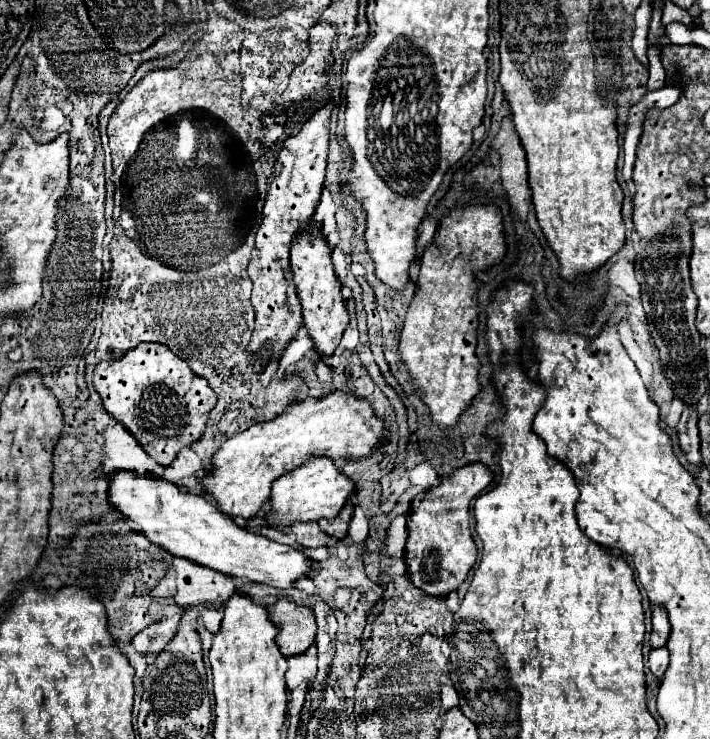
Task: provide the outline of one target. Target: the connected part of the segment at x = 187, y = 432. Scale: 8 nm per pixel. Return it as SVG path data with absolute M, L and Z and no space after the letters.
M141 343L117 361L101 361L93 373L93 385L103 401L105 411L117 423L121 423L139 441L139 445L163 467L171 465L171 461L183 447L189 447L193 441L201 439L209 413L217 405L217 395L207 385L207 381L195 375L183 359L179 359L167 345L161 343Z

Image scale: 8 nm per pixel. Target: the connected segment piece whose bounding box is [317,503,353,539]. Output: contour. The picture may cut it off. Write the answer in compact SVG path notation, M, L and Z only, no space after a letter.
M347 503L345 509L343 509L333 521L329 521L329 519L319 519L317 523L319 523L319 527L321 527L327 535L331 535L331 537L335 537L335 539L345 539L351 517L353 517L353 505Z

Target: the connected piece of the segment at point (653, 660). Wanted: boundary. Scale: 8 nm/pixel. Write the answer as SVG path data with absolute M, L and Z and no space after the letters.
M667 647L651 649L649 667L651 667L651 673L653 673L657 679L663 679L665 671L667 671L667 667L669 667L669 649L667 649Z

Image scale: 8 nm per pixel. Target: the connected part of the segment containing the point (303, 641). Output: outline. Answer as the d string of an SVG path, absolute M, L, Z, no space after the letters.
M279 599L277 603L269 605L267 611L271 621L279 627L275 641L285 657L305 653L313 645L317 623L313 621L313 611L309 607Z

